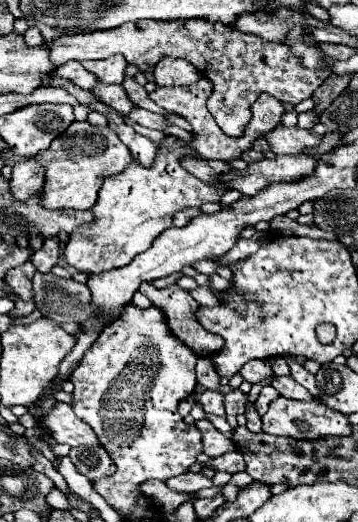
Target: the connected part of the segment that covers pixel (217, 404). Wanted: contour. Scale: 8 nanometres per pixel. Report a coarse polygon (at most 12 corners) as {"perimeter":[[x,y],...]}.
{"perimeter":[[221,386],[201,394],[205,412],[225,416],[223,398],[233,388]]}

